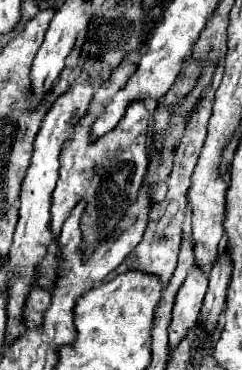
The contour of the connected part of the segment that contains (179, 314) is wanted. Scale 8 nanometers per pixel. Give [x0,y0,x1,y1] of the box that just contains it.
[168,269,208,353]

